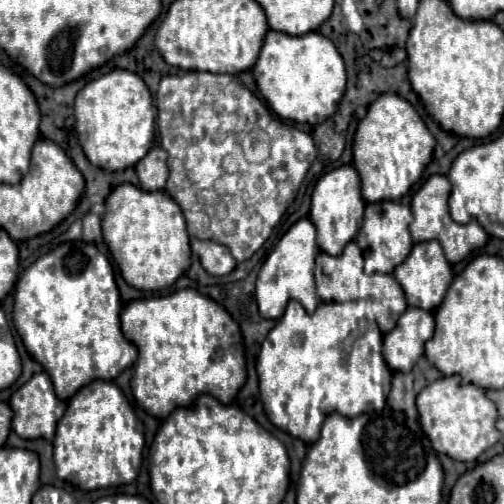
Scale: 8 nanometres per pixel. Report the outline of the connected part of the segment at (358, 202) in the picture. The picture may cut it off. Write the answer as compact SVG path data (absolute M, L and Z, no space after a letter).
M351 164L339 166L325 176L319 178L319 182L313 188L311 196L311 212L309 218L317 228L317 244L323 252L327 254L341 254L341 250L347 246L349 240L355 238L359 224L361 224L361 214L365 210L365 200L361 196L361 186L359 186L359 174Z

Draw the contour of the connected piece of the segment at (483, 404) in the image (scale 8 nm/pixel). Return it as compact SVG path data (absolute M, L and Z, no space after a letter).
M461 376L439 378L427 384L417 396L419 424L423 432L429 436L433 450L439 454L447 454L453 460L471 462L477 460L487 448L491 448L501 432L495 428L497 408L487 398L485 390L473 384L463 384Z

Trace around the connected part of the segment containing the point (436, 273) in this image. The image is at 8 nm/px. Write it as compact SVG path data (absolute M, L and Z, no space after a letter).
M439 242L413 244L413 250L405 258L405 262L401 262L401 266L395 268L393 276L401 284L405 296L407 296L407 304L423 308L423 310L429 310L429 312L433 312L441 304L441 300L445 296L445 290L449 288L449 282L453 280L451 264L447 262Z

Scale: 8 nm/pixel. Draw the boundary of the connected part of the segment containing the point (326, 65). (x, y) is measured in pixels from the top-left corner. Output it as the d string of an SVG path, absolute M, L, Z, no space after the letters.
M269 30L259 54L257 64L253 66L253 76L256 84L268 106L281 119L293 122L305 122L305 124L319 124L327 116L331 116L337 110L337 104L345 92L345 64L341 54L337 52L335 44L325 38L321 32L309 32L301 36L281 34L275 30Z

